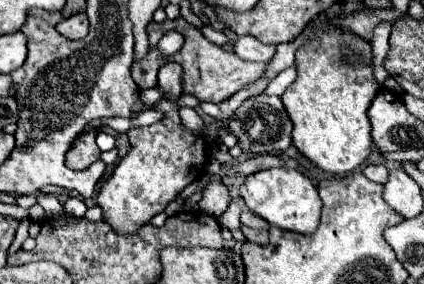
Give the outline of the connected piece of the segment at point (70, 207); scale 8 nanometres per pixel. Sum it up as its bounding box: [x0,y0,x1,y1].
[63,197,87,218]

